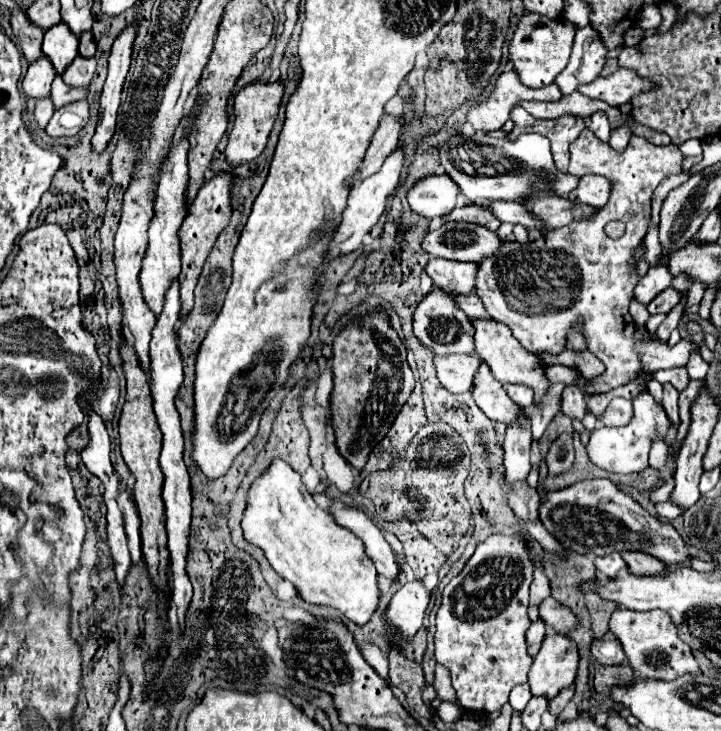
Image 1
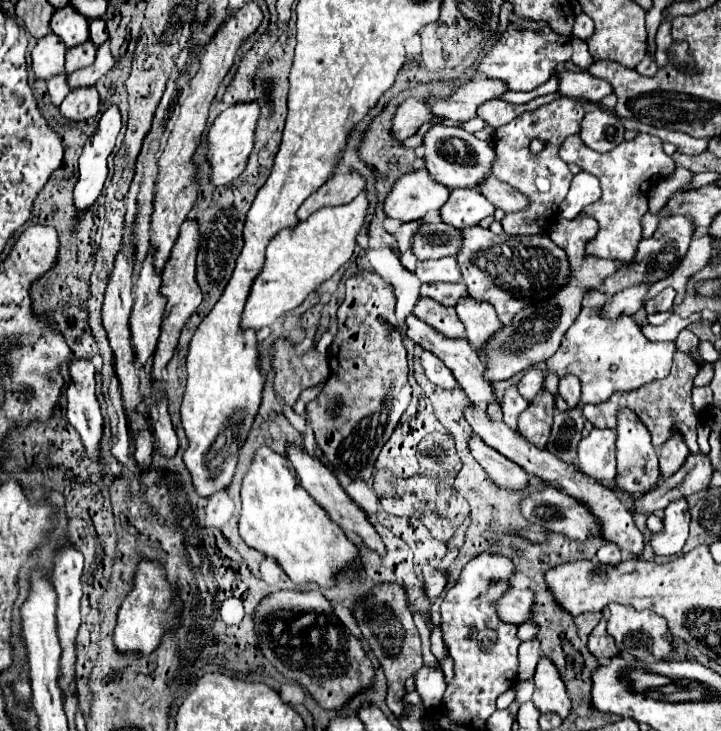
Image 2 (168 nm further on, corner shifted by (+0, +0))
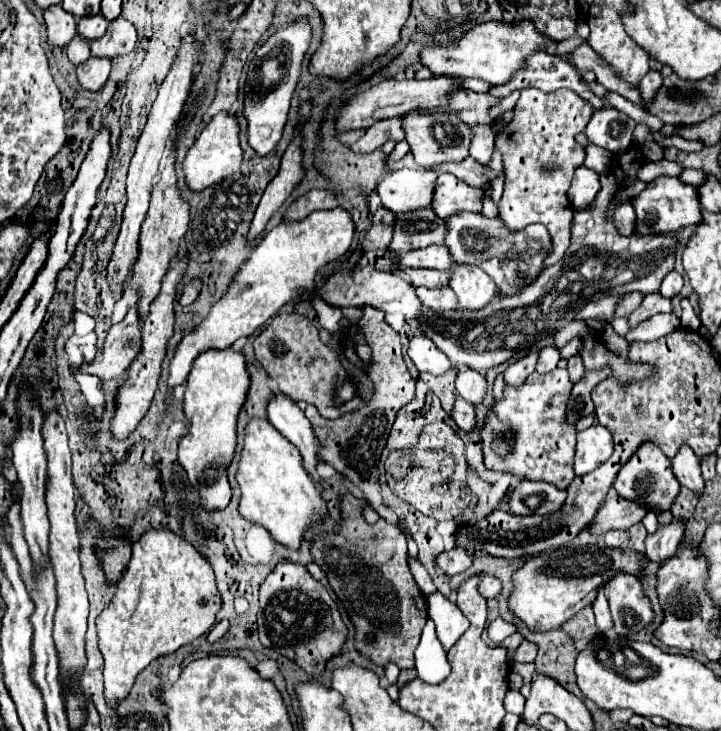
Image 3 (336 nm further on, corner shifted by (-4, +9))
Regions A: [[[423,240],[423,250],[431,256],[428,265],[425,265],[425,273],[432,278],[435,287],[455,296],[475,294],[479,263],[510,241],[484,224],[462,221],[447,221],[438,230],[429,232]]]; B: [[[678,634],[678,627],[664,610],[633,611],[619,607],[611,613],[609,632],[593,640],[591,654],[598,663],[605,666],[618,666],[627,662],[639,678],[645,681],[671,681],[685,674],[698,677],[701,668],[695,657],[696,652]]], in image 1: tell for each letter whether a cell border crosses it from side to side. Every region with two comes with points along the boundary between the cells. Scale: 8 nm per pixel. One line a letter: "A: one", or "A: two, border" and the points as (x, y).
A: two, border (431, 257), (455, 259), (478, 263)
B: two, border (609, 630), (619, 642), (626, 661)

